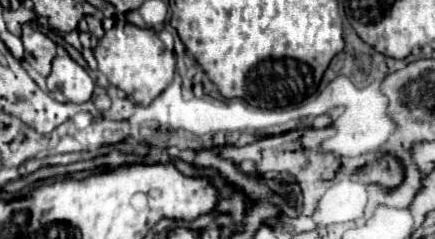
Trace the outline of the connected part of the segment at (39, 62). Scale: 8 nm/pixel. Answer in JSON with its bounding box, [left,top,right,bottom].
[21,25,57,77]

